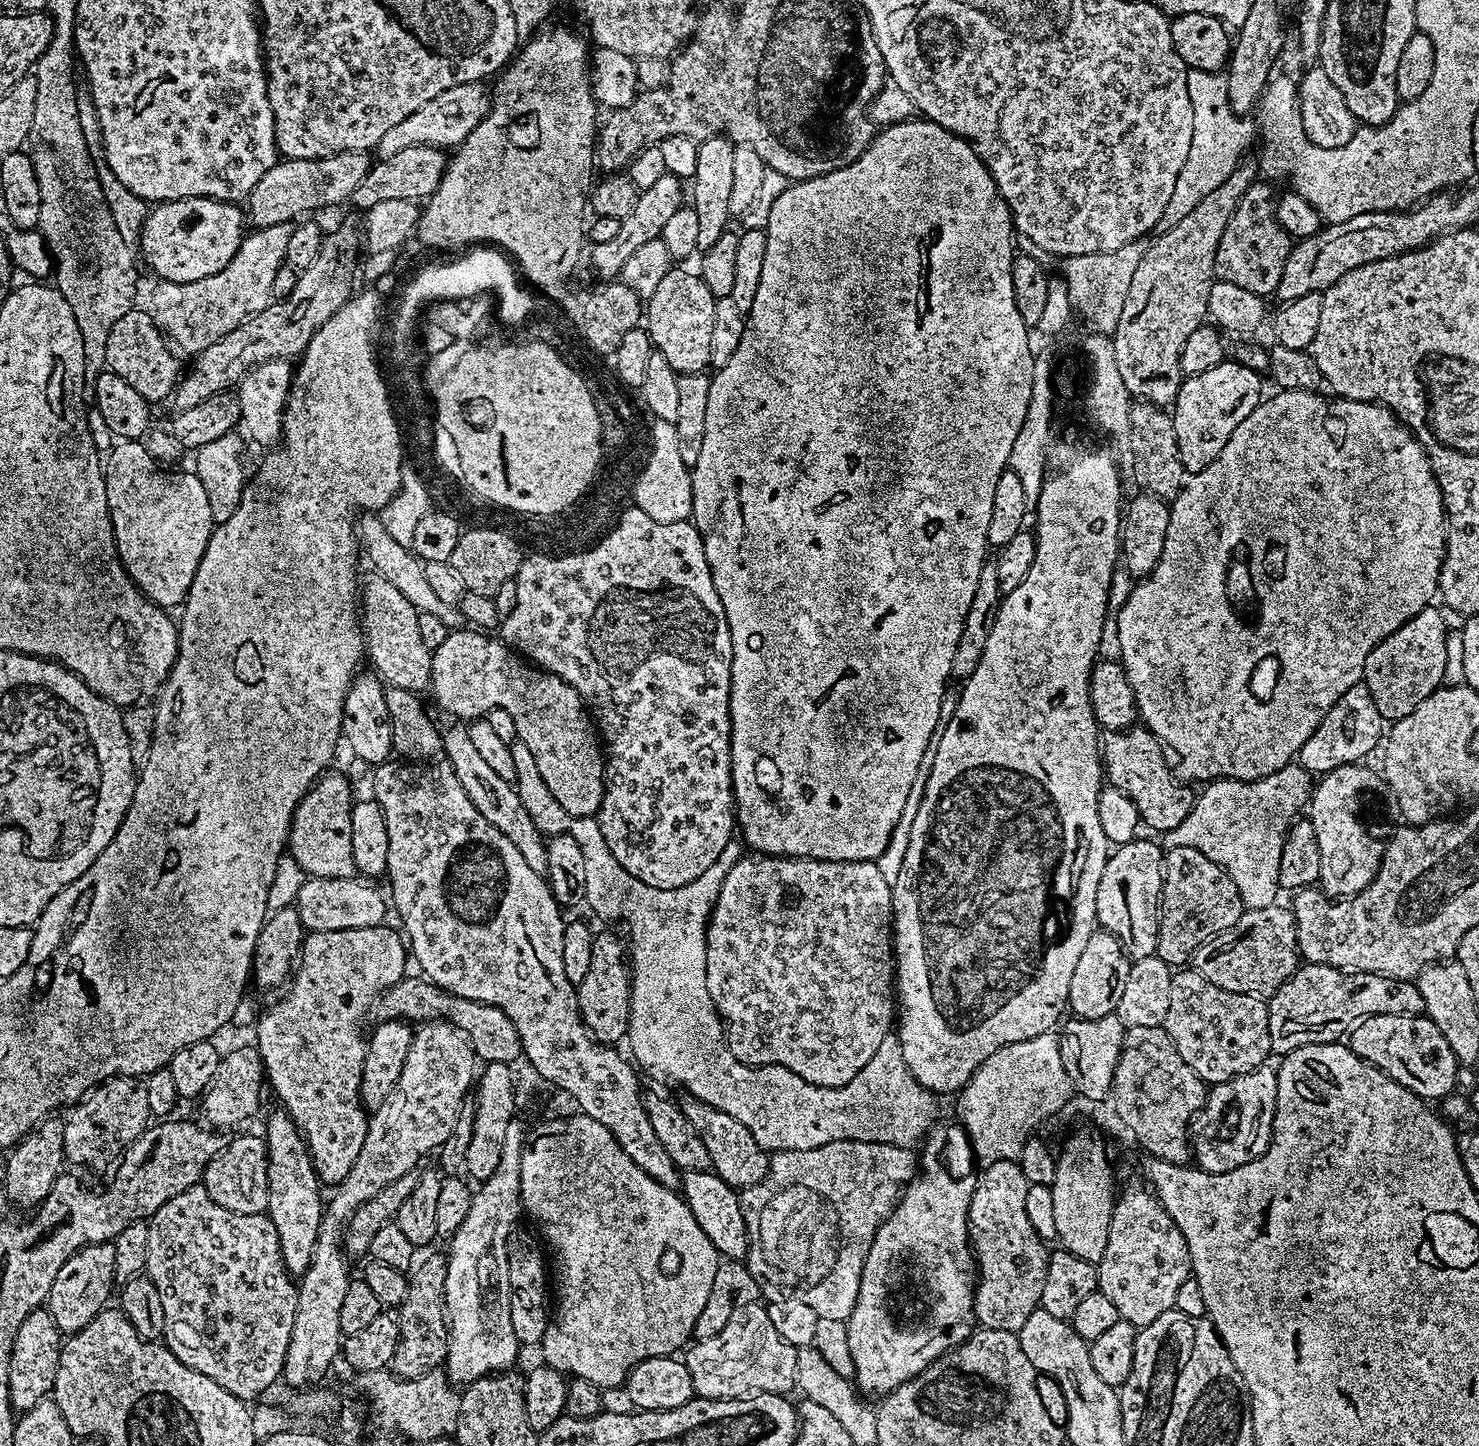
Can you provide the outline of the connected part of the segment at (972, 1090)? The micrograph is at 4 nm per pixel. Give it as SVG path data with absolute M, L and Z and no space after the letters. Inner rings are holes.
M1050 1031L1038 1034L1026 1042L1014 1042L990 1054L990 1058L982 1062L980 1069L960 1089L960 1101L957 1102L956 1108L960 1111L959 1123L968 1133L968 1140L972 1144L973 1157L981 1165L987 1166L1003 1160L1019 1161L1023 1144L1033 1131L1031 1128L1042 1123L1047 1116L1062 1111L1071 1096L1074 1096L1074 1089L1066 1074L1066 1066L1062 1066L1060 1037L1055 1031Z

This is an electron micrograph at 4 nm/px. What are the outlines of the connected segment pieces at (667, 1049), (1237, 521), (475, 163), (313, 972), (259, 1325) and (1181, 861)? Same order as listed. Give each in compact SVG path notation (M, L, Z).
M516 739L510 744L510 750L516 771L514 787L519 792L520 801L526 806L530 818L534 818L534 826L548 838L561 833L571 833L575 840L579 840L582 854L586 856L586 904L598 915L605 916L608 920L621 920L628 927L632 1013L628 1019L626 1044L632 1047L631 1055L641 1069L644 1067L656 1080L673 1080L674 1083L681 1084L687 1095L696 1096L702 1102L730 1114L730 1118L738 1118L738 1122L742 1122L742 1126L746 1126L746 1130L754 1134L754 1142L758 1142L758 1146L769 1153L810 1150L826 1146L826 1142L850 1140L850 1134L927 1133L937 1119L937 1097L922 1087L914 1074L910 1074L902 1058L899 1035L890 1034L882 1038L882 1046L878 1046L874 1058L870 1058L870 1062L866 1062L866 1066L862 1066L862 1070L858 1070L858 1074L841 1088L819 1088L798 1078L798 1074L782 1066L754 1068L750 1064L738 1062L730 1054L724 1038L725 1025L716 1013L710 990L706 990L706 930L708 917L712 915L712 906L718 898L718 890L722 890L722 882L728 871L741 859L742 844L739 839L733 838L726 850L718 854L718 862L714 862L714 866L710 866L706 874L694 878L694 882L686 882L686 886L678 886L674 890L658 890L654 886L646 886L646 882L634 878L634 874L626 871L618 858L614 858L595 819L573 819L566 814L566 810L562 810L562 806L558 806L546 782L542 782L542 774L538 774L534 754L530 754L526 744Z
M1300 388L1289 392L1280 390L1275 394L1277 396L1272 396L1269 400L1268 397L1261 399L1260 405L1250 414L1250 418L1246 418L1246 422L1242 422L1242 426L1238 426L1238 430L1234 430L1234 434L1230 434L1230 442L1226 442L1226 446L1222 446L1222 454L1218 454L1218 458L1214 458L1214 462L1210 462L1210 466L1195 473L1171 501L1170 530L1166 530L1166 546L1162 550L1162 558L1158 558L1158 566L1154 566L1150 575L1133 583L1136 585L1133 586L1132 593L1125 598L1124 605L1121 606L1120 613L1116 616L1116 640L1120 643L1118 660L1124 665L1124 673L1132 687L1132 699L1139 719L1142 721L1143 727L1147 728L1169 753L1176 752L1177 758L1180 759L1181 773L1179 772L1179 775L1185 781L1261 780L1264 776L1289 767L1301 746L1310 738L1310 734L1314 734L1314 730L1320 725L1322 718L1326 718L1330 706L1334 706L1334 702L1338 702L1338 698L1342 698L1342 694L1346 694L1346 690L1350 690L1350 686L1363 681L1364 663L1370 650L1374 650L1374 646L1378 646L1378 642L1382 642L1390 634L1394 634L1394 630L1398 630L1403 624L1410 622L1410 618L1414 618L1414 614L1429 607L1438 596L1440 567L1444 561L1444 544L1448 540L1448 526L1444 499L1440 493L1436 475L1432 464L1428 461L1426 450L1416 441L1415 434L1400 423L1400 419L1393 414L1392 409L1385 408L1382 404L1343 398L1332 398L1332 401L1328 401L1320 392L1303 392Z
M552 28L549 32L541 31L538 35L535 35L532 39L527 41L528 44L519 49L515 53L514 59L499 73L498 79L495 81L496 84L496 100L491 101L490 107L487 114L484 115L484 120L478 124L475 130L463 140L455 149L454 155L449 159L448 167L444 170L444 177L442 182L438 186L438 190L435 194L428 197L426 203L423 205L420 220L424 224L424 240L428 240L428 244L464 244L464 240L476 240L476 236L492 236L492 240L504 240L504 244L508 244L508 248L516 248L516 252L520 252L520 260L524 260L524 268L528 268L528 272L532 272L531 280L540 280L540 289L548 290L551 289L551 284L560 284L572 271L576 268L576 263L580 260L580 247L586 244L586 219L584 220L584 208L586 212L586 201L590 196L590 189L594 184L594 175L592 176L592 164L594 168L594 153L596 145L598 143L598 124L596 128L596 109L598 109L598 103L592 92L593 78L590 75L590 44L587 39L584 40L576 32L571 32L568 28Z
M388 927L308 932L287 989L289 992L281 1000L274 1001L265 1012L263 1009L254 1025L254 1046L260 1051L267 1083L284 1103L281 1104L283 1111L304 1136L316 1177L324 1186L335 1186L344 1181L354 1162L358 1162L358 1154L362 1154L362 1142L366 1142L370 1116L360 1101L362 1062L368 1049L363 1020L371 1008L373 1011L380 997L406 976L405 937L397 929L396 933Z
M202 1186L188 1188L170 1198L147 1221L150 1250L146 1274L158 1288L162 1298L162 1314L166 1314L163 1343L190 1370L214 1378L222 1390L230 1390L238 1399L255 1401L284 1371L286 1350L296 1317L297 1285L282 1262L278 1230L266 1214L247 1216L234 1214L226 1206L218 1206Z
M1190 846L1169 848L1162 856L1160 929L1155 955L1170 966L1187 965L1206 941L1230 930L1245 910L1234 878L1222 866Z

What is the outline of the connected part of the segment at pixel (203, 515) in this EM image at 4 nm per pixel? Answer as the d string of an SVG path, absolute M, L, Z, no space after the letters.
M120 440L117 443L117 448L113 450L109 456L106 456L106 459L103 461L104 465L104 481L106 482L106 502L108 503L108 509L110 510L110 518L112 519L112 529L114 530L114 538L116 539L116 549L118 550L118 554L120 555L120 561L122 562L122 566L128 572L128 577L131 578L136 583L137 588L139 588L140 593L145 596L147 600L152 600L155 602L158 607L163 608L165 610L173 610L172 608L179 609L181 605L183 605L184 601L188 599L188 591L190 590L190 586L194 582L194 574L198 574L198 562L202 562L202 554L206 554L206 546L210 542L210 538L212 537L212 529L214 527L212 522L212 515L210 514L210 502L206 498L206 490L202 487L202 482L196 476L195 471L188 470L188 472L172 472L176 470L169 470L167 467L161 465L159 460L156 460L147 450L147 447L140 440Z

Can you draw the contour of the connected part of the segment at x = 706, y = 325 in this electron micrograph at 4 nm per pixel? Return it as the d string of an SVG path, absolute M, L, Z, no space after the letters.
M676 266L666 274L654 294L646 300L646 327L652 347L660 352L677 374L703 372L710 365L710 338L714 334L714 306L717 297L710 294L706 282L695 271L683 272Z

